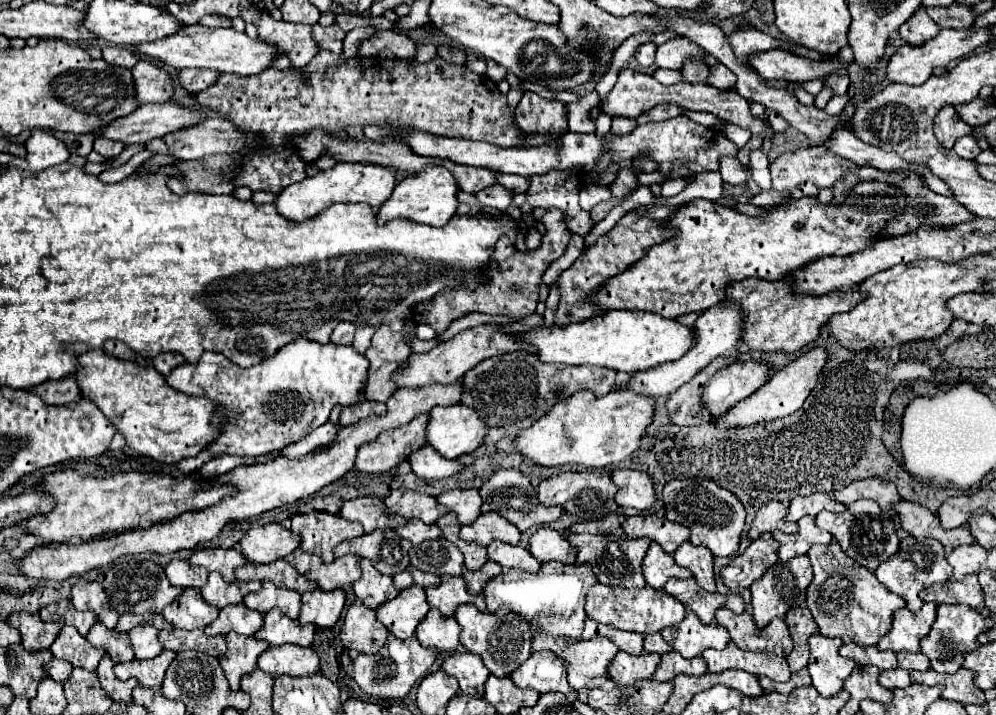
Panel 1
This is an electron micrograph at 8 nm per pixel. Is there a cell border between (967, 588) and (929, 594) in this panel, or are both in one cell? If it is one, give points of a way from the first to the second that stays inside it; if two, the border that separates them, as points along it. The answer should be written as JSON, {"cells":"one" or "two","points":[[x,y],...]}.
{"cells":"one","points":[[948,591]]}

